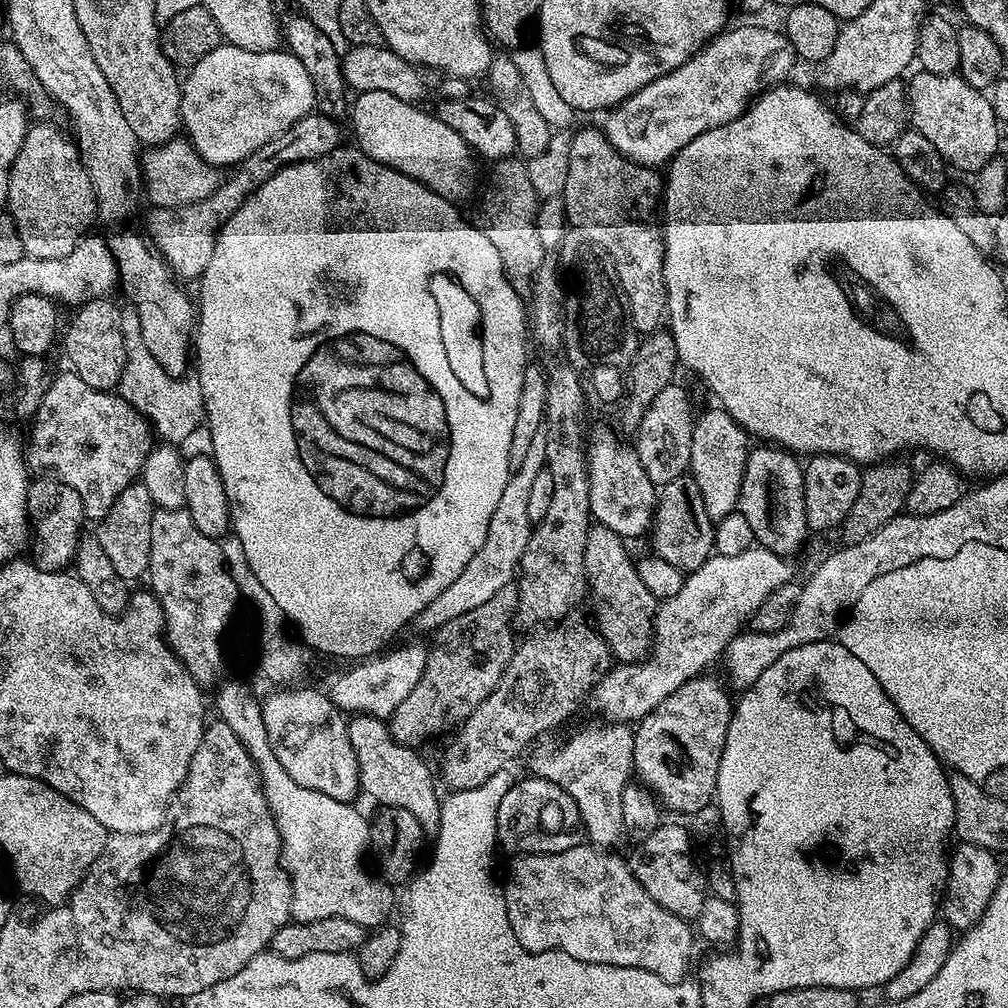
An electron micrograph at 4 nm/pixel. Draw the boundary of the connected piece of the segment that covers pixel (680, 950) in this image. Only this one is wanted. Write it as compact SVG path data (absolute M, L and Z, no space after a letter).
M585 842L574 846L570 850L561 852L541 852L539 854L520 854L508 868L508 881L503 881L504 897L506 898L506 910L510 918L510 926L518 938L518 942L528 952L565 952L570 958L578 958L587 964L605 964L606 966L626 966L627 968L641 968L658 974L658 978L679 982L689 975L688 963L692 960L692 936L694 940L694 928L687 919L675 916L670 910L664 909L646 892L639 884L629 868L629 861L623 856L615 856L615 851L605 850L599 846L593 846Z

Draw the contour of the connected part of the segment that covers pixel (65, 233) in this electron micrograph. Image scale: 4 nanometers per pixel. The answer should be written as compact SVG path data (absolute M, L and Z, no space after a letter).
M36 122L31 125L22 142L22 150L18 158L14 158L14 166L10 170L8 183L7 211L12 221L16 223L18 234L22 238L22 246L27 255L34 258L66 258L70 250L79 240L84 239L88 228L98 216L96 195L88 177L84 163L80 161L80 149L71 139L68 140L52 124Z

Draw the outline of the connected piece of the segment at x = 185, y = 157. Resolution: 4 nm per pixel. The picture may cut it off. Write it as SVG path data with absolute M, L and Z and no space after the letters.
M173 138L147 149L142 156L142 181L148 191L149 205L158 208L184 208L215 194L222 176L215 167L199 156L188 138Z

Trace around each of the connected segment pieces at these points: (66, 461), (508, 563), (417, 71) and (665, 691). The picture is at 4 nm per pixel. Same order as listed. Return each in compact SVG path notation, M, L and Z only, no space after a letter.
M65 370L61 376L51 377L32 422L32 433L28 440L26 436L27 463L33 469L41 468L44 471L41 473L53 480L74 486L74 490L78 490L78 498L82 498L85 517L93 522L104 520L118 494L122 494L122 490L126 490L126 486L143 473L148 453L154 447L154 432L143 414L133 409L119 394L100 392L86 386L86 382L82 382L82 378L78 378L71 370Z
M541 430L534 434L534 439L526 450L526 458L522 458L522 466L511 469L506 490L502 490L502 498L498 498L498 507L494 509L494 518L490 518L486 542L482 542L474 558L466 562L466 570L462 570L462 574L458 574L458 578L454 578L454 582L450 582L450 586L446 586L446 590L442 590L442 594L434 598L434 602L430 602L430 606L426 606L416 615L414 628L420 632L435 633L446 622L458 618L458 614L466 614L466 610L482 606L490 598L494 598L494 594L498 594L502 586L513 583L520 559L526 550L526 542L530 542L534 527L530 514L526 514L530 489L534 487L534 478L538 478L538 474L545 471L547 463L546 434Z
M379 44L374 46L349 47L341 57L343 80L345 85L355 93L382 91L396 96L398 100L412 105L421 105L422 101L432 98L434 102L441 100L457 100L474 94L473 84L467 77L452 76L438 71L436 68L425 68L414 65L402 58L391 48Z
M753 546L734 557L713 554L706 563L698 566L698 570L687 573L682 590L678 590L674 598L659 601L654 625L654 654L635 664L617 663L611 670L603 673L596 683L594 700L596 696L597 706L608 715L605 717L612 722L639 722L647 712L654 710L654 706L658 706L658 702L674 694L678 686L701 675L711 660L719 661L732 639L740 635L745 625L751 621L752 615L762 606L762 602L766 602L766 598L783 584L793 583L792 568L788 564L791 563L785 557L768 548Z

